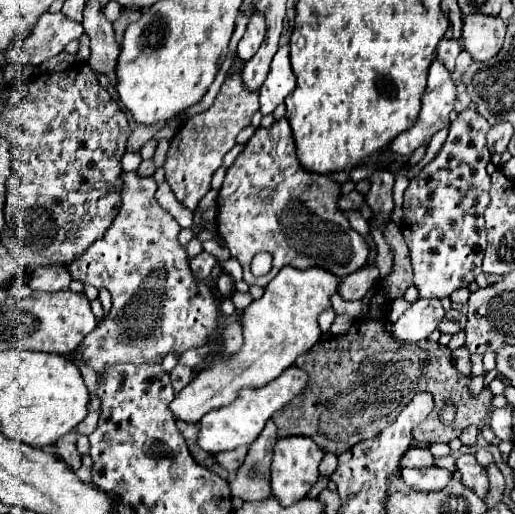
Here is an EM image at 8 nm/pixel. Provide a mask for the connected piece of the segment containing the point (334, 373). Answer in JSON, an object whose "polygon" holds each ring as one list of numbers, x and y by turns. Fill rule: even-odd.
{"polygon":[[386,315,374,321,356,319,354,325,344,335,326,335,308,353,296,359,294,365,308,373,308,383,304,391,296,395,296,399,292,399,292,403,286,403,282,411,276,411,276,415,272,415,274,423,278,425,278,437,304,435,304,437,310,437,324,453,340,455,348,451,350,447,354,447,356,443,380,435,382,429,386,429,388,425,396,421,396,417,412,401,412,397,422,391,428,391,434,397,434,413,430,413,430,417,424,419,414,429,414,439,422,443,434,443,434,441,448,443,450,439,456,439,464,427,482,425,486,421,486,417,492,411,494,395,490,393,488,387,484,387,484,391,478,397,470,395,468,391,470,377,464,377,460,371,456,371,456,367,452,365,452,351,448,347,442,347,440,343,434,343,428,339,420,343,400,343,386,331,388,325,390,321],[446,399,452,399,458,407,456,419,450,425,442,425,438,419,438,413]]}

